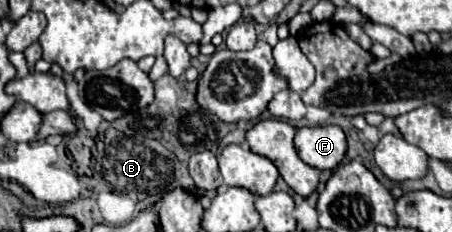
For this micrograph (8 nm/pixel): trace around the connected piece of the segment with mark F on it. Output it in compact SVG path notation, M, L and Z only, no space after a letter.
M307 126L295 134L299 158L317 170L335 170L347 152L347 140L339 126Z

